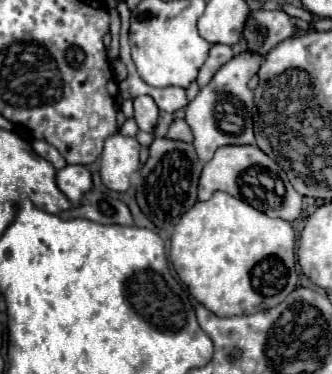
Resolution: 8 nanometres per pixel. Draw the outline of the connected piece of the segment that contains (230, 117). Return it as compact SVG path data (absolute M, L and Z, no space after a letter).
M241 52L239 56L231 58L213 80L197 94L193 102L185 108L185 120L193 130L193 146L203 162L209 162L217 148L229 144L255 144L253 134L253 92L247 88L247 82L253 74L257 74L263 58L259 54Z

